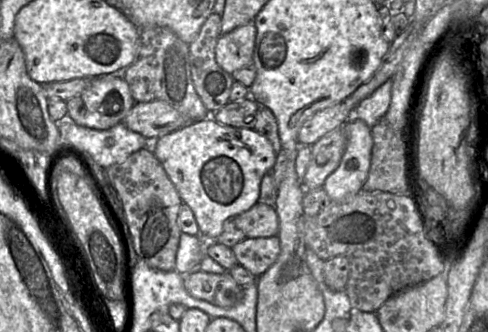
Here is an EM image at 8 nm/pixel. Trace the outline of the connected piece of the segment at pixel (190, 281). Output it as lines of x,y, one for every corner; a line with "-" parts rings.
197,268
184,276
184,286
192,297
224,308
235,306
244,296
244,288
227,271
215,274

